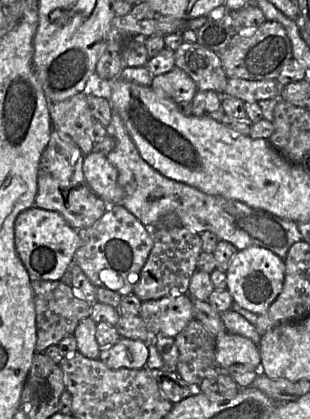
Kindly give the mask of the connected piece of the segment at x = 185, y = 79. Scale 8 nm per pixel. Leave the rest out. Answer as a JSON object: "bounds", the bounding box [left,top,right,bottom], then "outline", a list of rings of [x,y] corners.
{"bounds":[150,67,198,113],"outline":[[[175,67],[167,73],[155,76],[150,87],[159,96],[169,98],[182,107],[184,113],[191,113],[191,102],[198,88],[183,70]]]}

